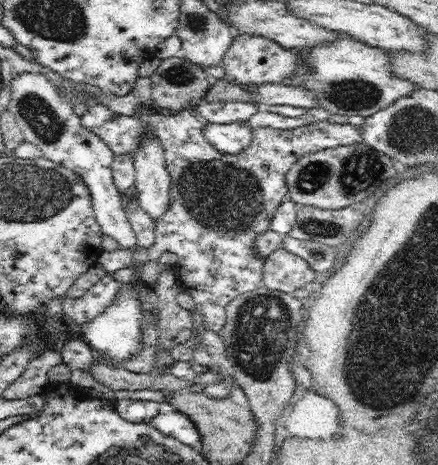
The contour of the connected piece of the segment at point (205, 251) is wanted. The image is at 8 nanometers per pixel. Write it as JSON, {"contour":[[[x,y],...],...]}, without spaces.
{"contour":[[[88,103],[88,111],[81,116],[84,127],[98,134],[106,142],[114,155],[133,155],[139,135],[148,129],[154,130],[156,136],[162,140],[165,150],[166,167],[171,175],[169,187],[169,202],[162,216],[155,219],[155,236],[151,246],[144,247],[137,243],[132,247],[120,246],[116,251],[103,251],[97,263],[109,274],[133,267],[136,263],[141,265],[147,261],[159,260],[164,251],[171,251],[178,256],[178,275],[188,287],[188,293],[195,301],[195,307],[202,312],[206,329],[219,332],[225,324],[225,307],[239,293],[252,291],[261,285],[263,276],[263,259],[254,257],[252,246],[254,237],[269,228],[271,215],[276,206],[288,199],[285,186],[285,173],[292,163],[304,154],[316,153],[327,148],[340,147],[351,143],[362,142],[359,127],[349,123],[337,124],[328,120],[317,121],[293,129],[274,129],[271,127],[253,130],[250,147],[239,155],[220,154],[202,135],[201,129],[207,122],[197,110],[187,108],[175,112],[164,110],[146,111],[143,118],[135,113],[130,116],[112,113],[103,105]]]}

